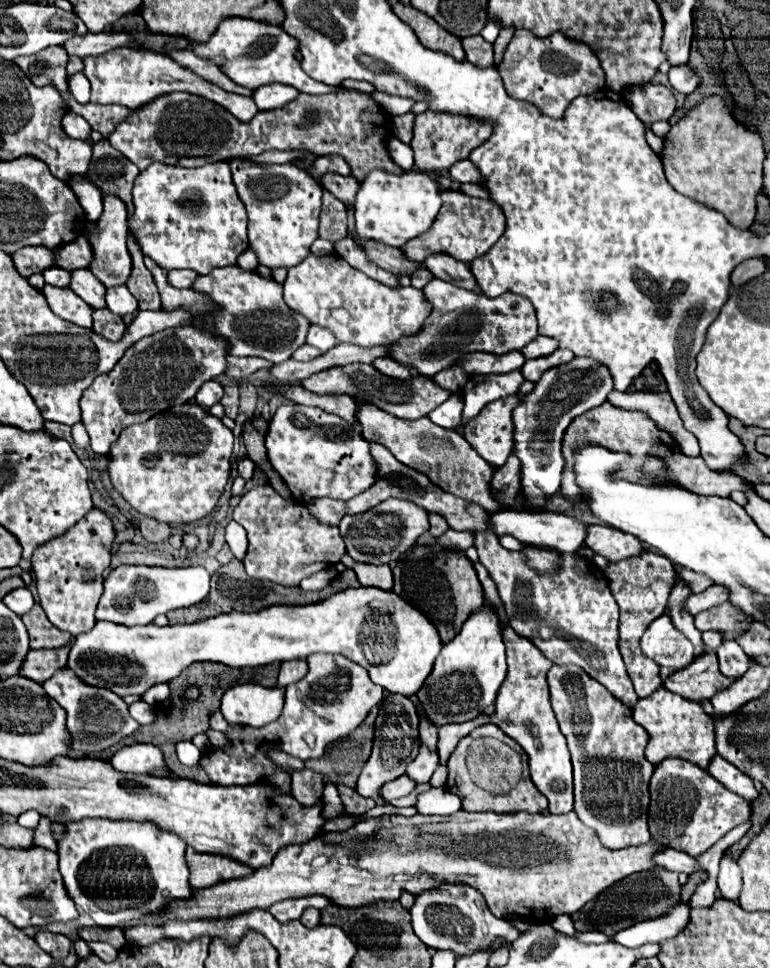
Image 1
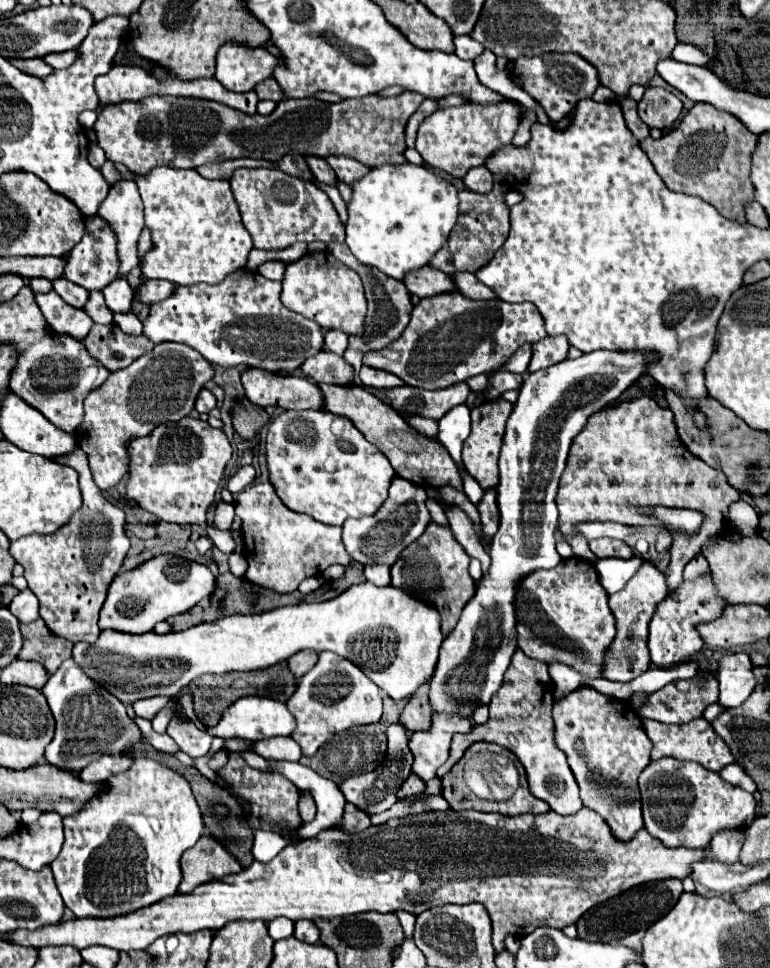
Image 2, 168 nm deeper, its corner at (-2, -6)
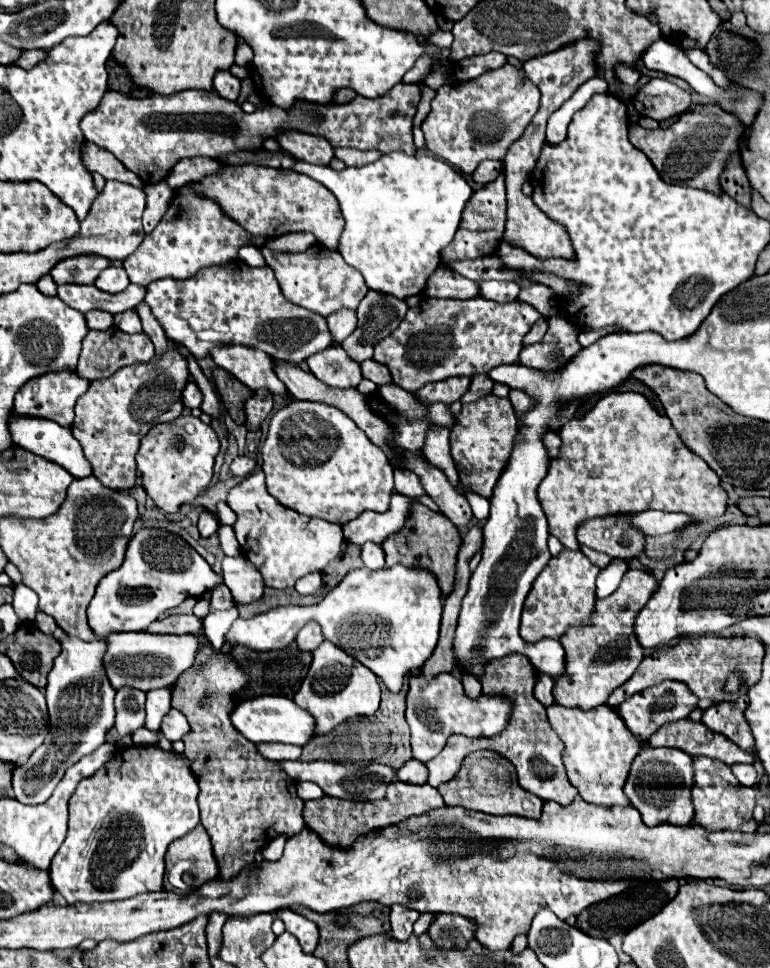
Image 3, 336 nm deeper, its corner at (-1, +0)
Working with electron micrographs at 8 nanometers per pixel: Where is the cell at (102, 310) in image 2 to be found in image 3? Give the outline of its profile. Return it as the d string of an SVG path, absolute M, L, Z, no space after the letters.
M90 310L86 312L86 322L88 322L88 328L90 330L106 330L112 326L112 316L108 312L102 312L102 310Z

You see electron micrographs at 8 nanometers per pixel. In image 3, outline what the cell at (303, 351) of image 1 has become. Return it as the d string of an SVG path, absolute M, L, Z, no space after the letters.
M330 346L318 354L312 354L308 360L310 372L324 384L334 388L356 388L362 380L360 364L354 364L346 352L342 352L342 346Z

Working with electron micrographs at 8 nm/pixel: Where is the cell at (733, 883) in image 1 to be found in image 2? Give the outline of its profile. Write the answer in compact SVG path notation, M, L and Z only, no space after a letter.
M743 828L725 830L725 832L715 834L711 840L711 846L709 846L713 860L719 860L723 864L735 864L739 860L743 840L745 840Z

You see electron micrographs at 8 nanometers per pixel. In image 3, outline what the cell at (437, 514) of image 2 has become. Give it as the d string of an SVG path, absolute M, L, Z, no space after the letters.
M396 468L394 471L394 492L410 498L420 498L424 494L424 488L414 472Z

